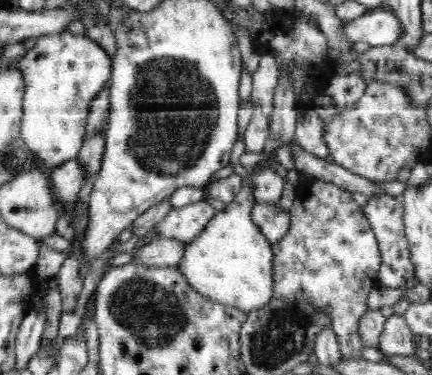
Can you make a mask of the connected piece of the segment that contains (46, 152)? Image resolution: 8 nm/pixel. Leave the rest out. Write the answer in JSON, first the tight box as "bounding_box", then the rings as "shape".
{"bounding_box":[18,31,112,170],"shape":[[[68,31],[60,35],[36,37],[27,46],[26,53],[18,59],[24,78],[23,117],[19,138],[42,162],[41,167],[54,170],[64,162],[75,159],[85,141],[86,127],[92,100],[109,83],[112,60],[102,45],[85,35],[74,35]]]}

